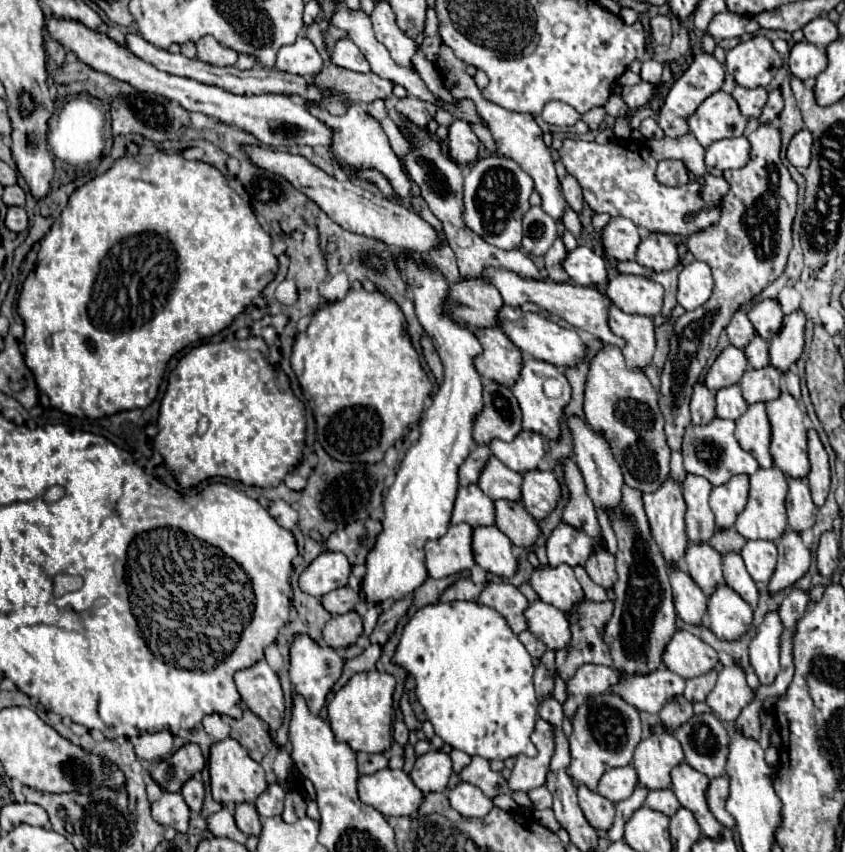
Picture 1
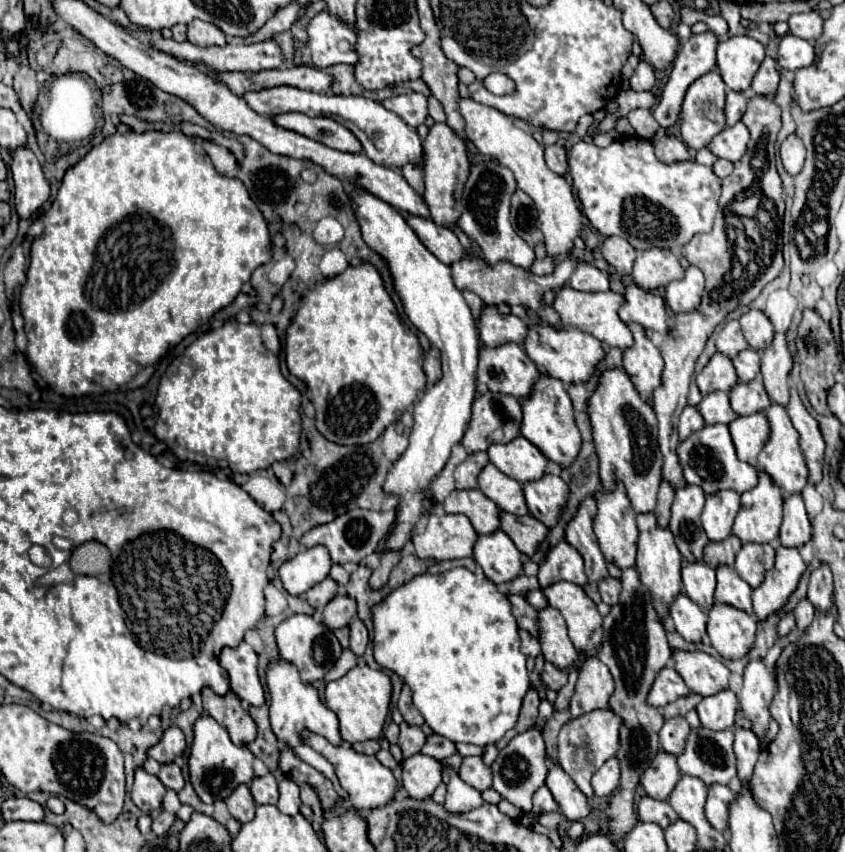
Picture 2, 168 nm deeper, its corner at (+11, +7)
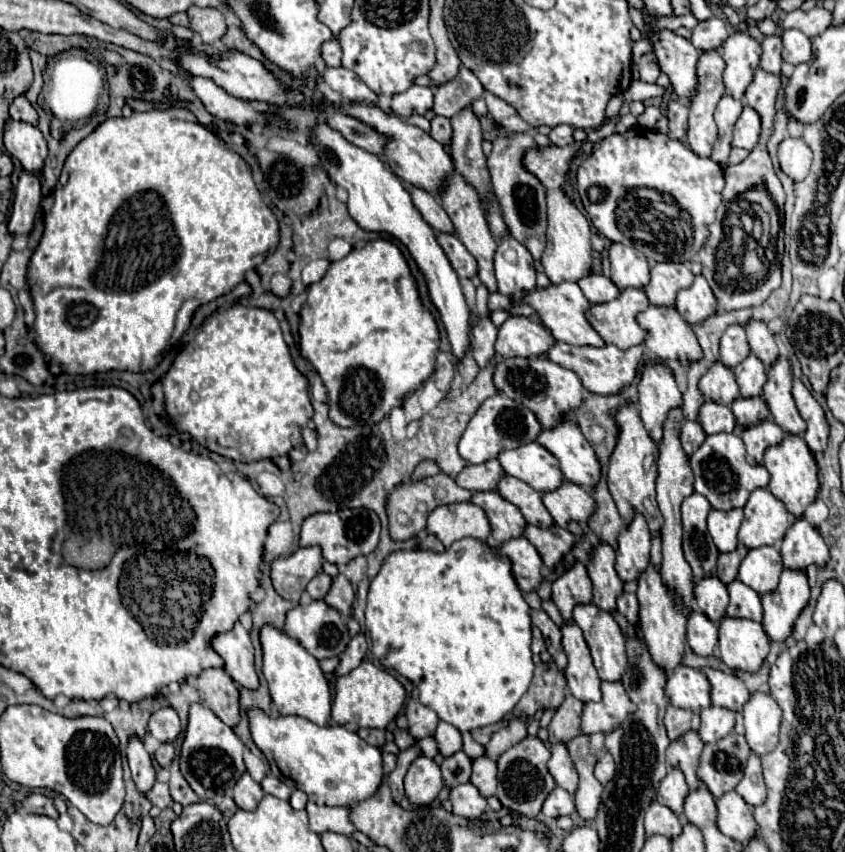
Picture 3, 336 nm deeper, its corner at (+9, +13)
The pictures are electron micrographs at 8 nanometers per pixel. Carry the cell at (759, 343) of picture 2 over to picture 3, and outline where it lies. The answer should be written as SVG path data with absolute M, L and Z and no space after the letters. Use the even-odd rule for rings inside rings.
M751 319L751 321L747 321L745 329L747 329L747 341L749 341L749 347L751 347L751 353L757 355L769 367L777 359L779 349L775 345L773 333L769 331L767 323Z

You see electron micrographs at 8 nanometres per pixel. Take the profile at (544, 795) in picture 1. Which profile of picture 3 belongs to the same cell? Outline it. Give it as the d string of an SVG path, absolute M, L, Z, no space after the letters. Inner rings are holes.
M555 787L553 793L549 793L549 797L543 803L541 813L547 819L557 819L561 815L571 815L575 811L575 803L573 803L573 795L569 795L565 789Z

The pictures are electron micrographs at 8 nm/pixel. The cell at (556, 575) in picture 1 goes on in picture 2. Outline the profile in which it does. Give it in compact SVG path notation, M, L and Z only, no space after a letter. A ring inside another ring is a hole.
M559 581L543 589L549 605L559 609L569 627L569 637L577 651L587 657L595 657L601 651L603 641L603 617L597 605L587 597L587 593L573 583Z

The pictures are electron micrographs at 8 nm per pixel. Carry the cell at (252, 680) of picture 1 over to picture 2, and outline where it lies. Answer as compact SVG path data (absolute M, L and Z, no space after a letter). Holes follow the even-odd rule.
M241 641L237 647L223 647L219 653L219 663L223 669L227 669L231 691L239 699L255 707L265 703L263 685L257 673L257 653L251 645Z

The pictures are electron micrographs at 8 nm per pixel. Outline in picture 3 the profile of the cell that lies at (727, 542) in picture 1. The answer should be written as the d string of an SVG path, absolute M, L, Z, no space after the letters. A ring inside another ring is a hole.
M739 543L737 549L731 551L731 553L719 553L719 557L717 557L717 573L715 575L723 583L731 583L737 577L737 569L739 569L739 563L745 557L745 553L747 553L747 547L743 543Z

